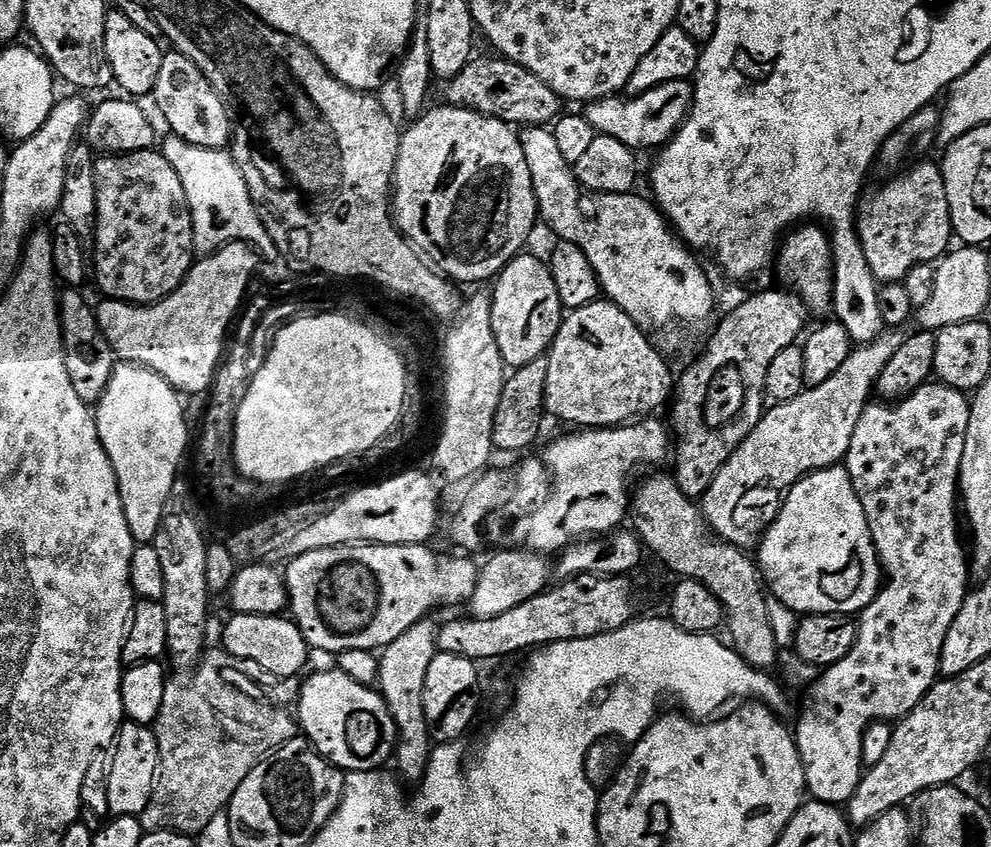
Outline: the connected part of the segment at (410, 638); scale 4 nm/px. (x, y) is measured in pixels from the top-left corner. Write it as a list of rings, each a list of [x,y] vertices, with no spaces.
[[[425,618],[410,626],[406,634],[402,634],[390,646],[386,646],[378,656],[378,691],[384,697],[386,706],[394,718],[396,739],[398,741],[394,753],[395,771],[409,785],[419,785],[426,774],[426,766],[432,757],[434,741],[430,734],[430,726],[426,722],[426,673],[430,670],[430,662],[434,662],[436,653],[437,621]]]

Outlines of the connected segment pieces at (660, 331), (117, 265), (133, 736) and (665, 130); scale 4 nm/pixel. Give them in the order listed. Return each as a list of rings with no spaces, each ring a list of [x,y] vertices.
[[[524,126],[519,129],[518,135],[526,154],[526,166],[530,166],[539,219],[543,223],[545,220],[557,232],[560,240],[578,246],[578,250],[582,250],[582,254],[590,258],[590,266],[594,266],[594,274],[598,274],[601,293],[611,303],[618,305],[645,334],[656,332],[657,341],[665,340],[670,347],[676,348],[683,340],[698,339],[700,331],[713,323],[716,296],[708,285],[708,276],[704,273],[703,266],[695,260],[697,257],[693,249],[676,235],[672,225],[665,220],[663,212],[651,199],[643,200],[637,194],[590,192],[581,186],[573,165],[562,158],[558,141],[547,127]]]
[[[160,150],[107,155],[101,155],[96,161],[98,210],[94,280],[96,276],[97,286],[109,300],[125,300],[127,304],[158,304],[174,290],[178,290],[194,263],[196,243],[186,190],[182,190],[182,178],[174,174],[174,166],[166,162]]]
[[[125,722],[116,735],[111,749],[112,765],[108,768],[108,808],[113,817],[139,817],[146,810],[156,778],[160,775],[160,751],[155,731],[147,724]]]
[[[681,78],[660,84],[641,94],[625,98],[623,95],[607,96],[601,100],[591,101],[588,109],[583,109],[583,116],[594,126],[594,130],[601,136],[618,138],[627,148],[653,148],[659,150],[680,131],[680,127],[687,120],[692,111],[692,93],[694,84],[691,79]]]

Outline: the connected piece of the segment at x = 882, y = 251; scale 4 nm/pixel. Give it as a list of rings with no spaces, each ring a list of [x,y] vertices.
[[[928,162],[913,163],[907,170],[893,175],[892,181],[882,185],[873,196],[865,195],[858,208],[858,231],[866,262],[870,262],[870,270],[877,281],[885,284],[899,284],[910,274],[910,270],[914,270],[914,266],[939,261],[949,251],[948,243],[954,240],[950,202],[946,198],[941,165],[924,163]]]

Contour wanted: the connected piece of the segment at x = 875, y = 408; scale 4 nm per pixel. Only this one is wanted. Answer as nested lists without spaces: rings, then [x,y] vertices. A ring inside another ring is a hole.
[[[929,382],[923,384],[918,390],[914,390],[903,400],[876,403],[869,403],[868,407],[864,409],[862,418],[858,418],[858,426],[854,426],[854,438],[850,438],[850,450],[846,457],[846,467],[850,482],[862,502],[862,510],[866,510],[866,522],[870,526],[872,544],[876,547],[876,557],[879,558],[881,569],[886,573],[887,579],[889,576],[892,581],[889,584],[887,581],[870,602],[870,606],[859,613],[856,626],[856,641],[850,650],[850,654],[846,654],[846,658],[842,658],[842,662],[823,669],[819,678],[803,693],[803,696],[805,695],[804,709],[800,712],[800,721],[794,724],[796,745],[800,751],[802,766],[804,767],[804,782],[807,795],[813,801],[833,806],[847,805],[848,799],[854,794],[854,790],[858,790],[862,769],[864,768],[862,762],[862,738],[869,726],[881,722],[899,721],[907,716],[914,706],[918,706],[920,699],[937,684],[940,676],[942,642],[946,642],[946,634],[950,630],[954,618],[958,618],[958,610],[962,610],[962,602],[970,591],[970,583],[968,584],[970,552],[965,541],[964,544],[960,541],[960,528],[956,525],[956,516],[958,520],[962,450],[966,446],[966,430],[970,426],[970,410],[972,409],[969,397],[957,390],[957,388],[950,387],[949,384]]]

